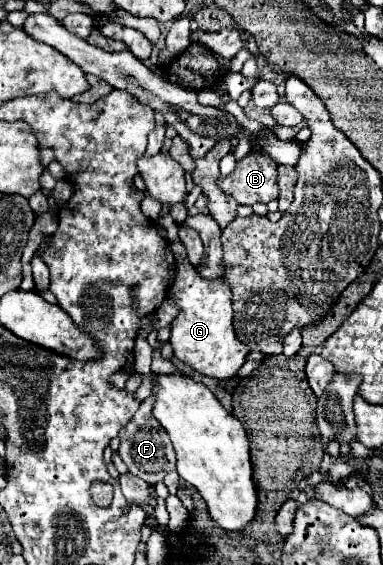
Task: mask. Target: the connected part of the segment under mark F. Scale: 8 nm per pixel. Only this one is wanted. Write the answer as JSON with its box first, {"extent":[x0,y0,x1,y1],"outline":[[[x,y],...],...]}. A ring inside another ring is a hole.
{"extent":[119,396,175,486],"outline":[[[149,396],[147,400],[143,400],[139,404],[139,410],[133,414],[129,424],[125,424],[125,428],[119,432],[119,438],[121,438],[119,456],[127,464],[131,474],[143,478],[147,484],[153,486],[159,480],[163,480],[167,472],[175,470],[175,452],[173,452],[173,446],[171,446],[167,432],[153,418],[151,408],[153,408],[153,396]]]}

